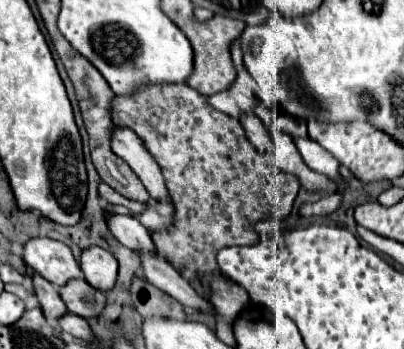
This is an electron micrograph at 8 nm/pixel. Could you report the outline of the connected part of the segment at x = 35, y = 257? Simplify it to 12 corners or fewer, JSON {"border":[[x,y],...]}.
{"border":[[32,238],[22,260],[64,286],[82,270],[64,242]]}

